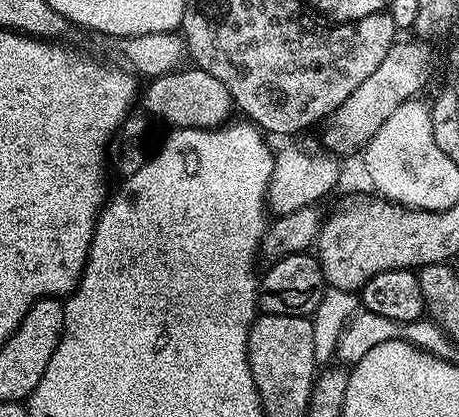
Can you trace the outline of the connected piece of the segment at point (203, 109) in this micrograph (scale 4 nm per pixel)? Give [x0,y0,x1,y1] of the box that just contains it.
[141,66,233,129]

